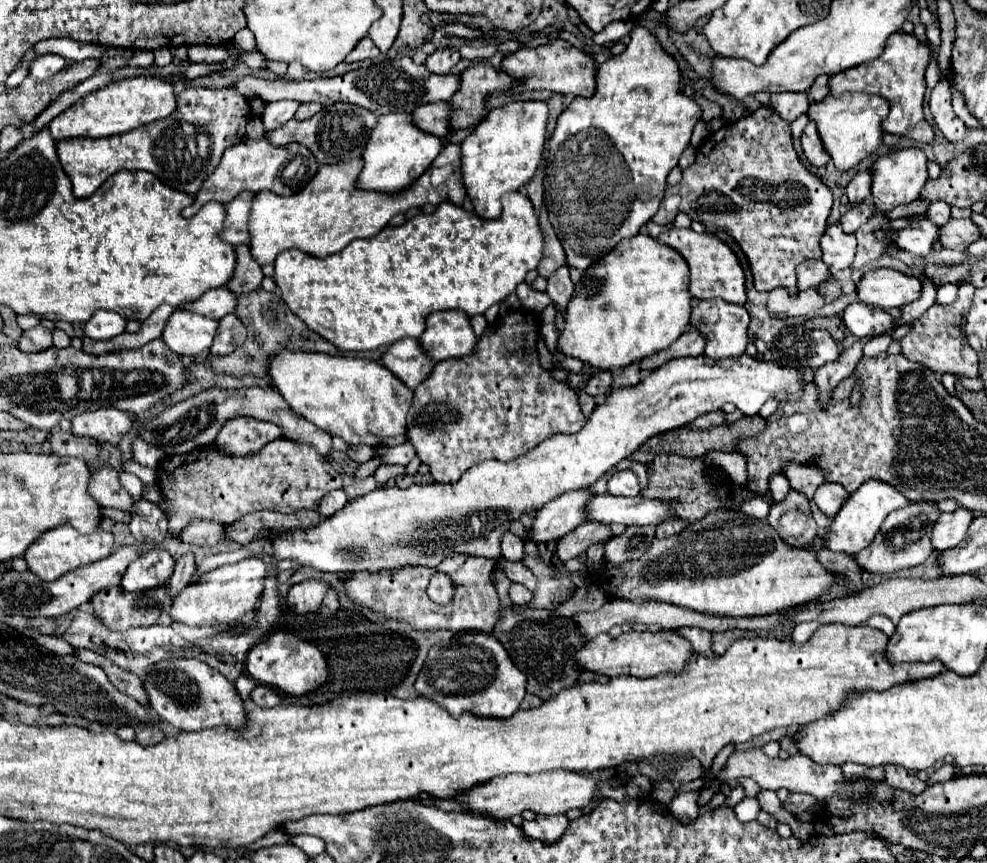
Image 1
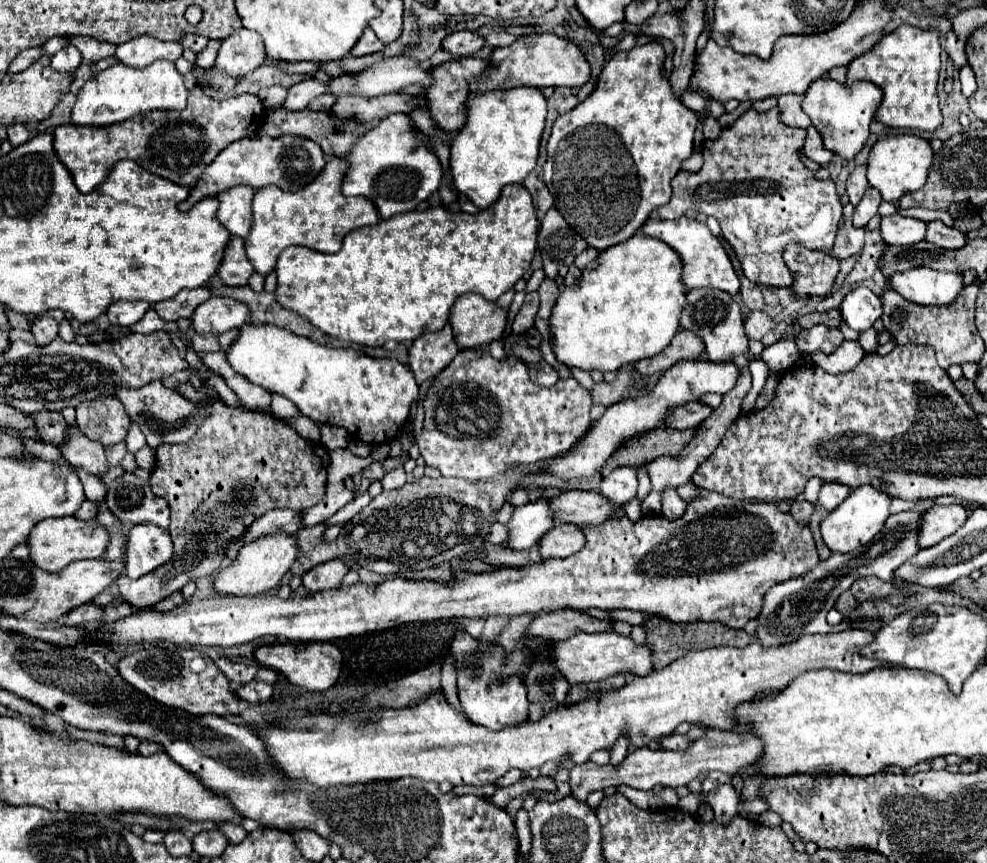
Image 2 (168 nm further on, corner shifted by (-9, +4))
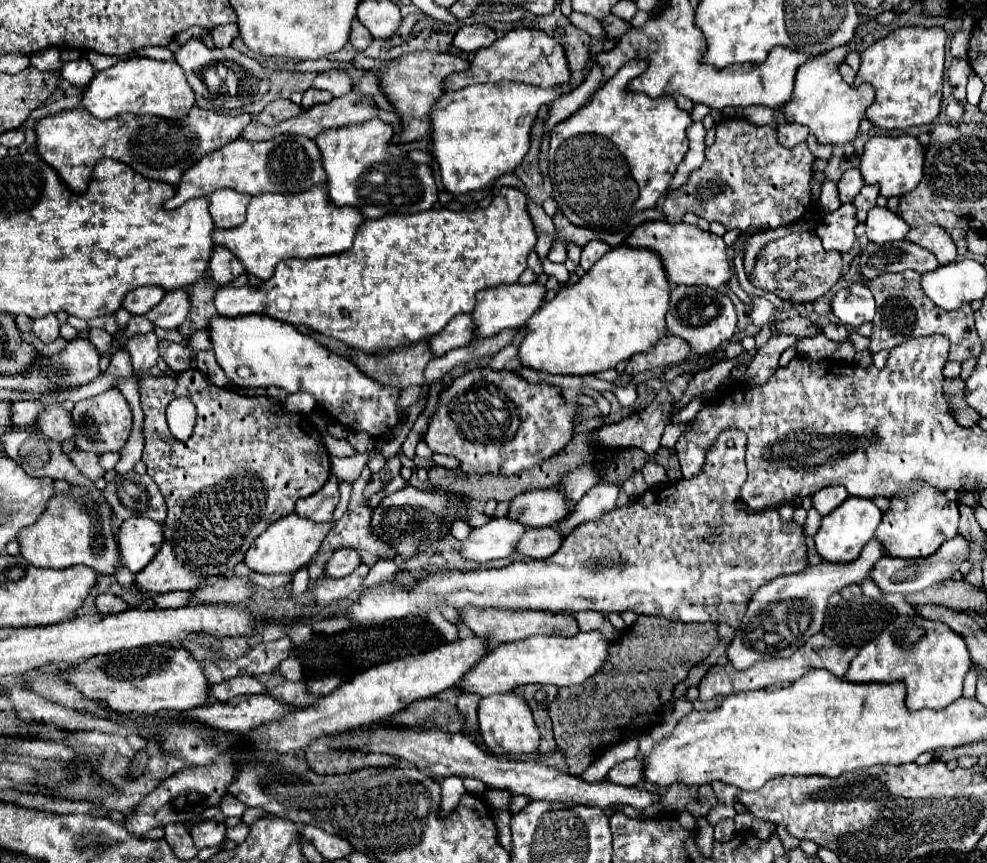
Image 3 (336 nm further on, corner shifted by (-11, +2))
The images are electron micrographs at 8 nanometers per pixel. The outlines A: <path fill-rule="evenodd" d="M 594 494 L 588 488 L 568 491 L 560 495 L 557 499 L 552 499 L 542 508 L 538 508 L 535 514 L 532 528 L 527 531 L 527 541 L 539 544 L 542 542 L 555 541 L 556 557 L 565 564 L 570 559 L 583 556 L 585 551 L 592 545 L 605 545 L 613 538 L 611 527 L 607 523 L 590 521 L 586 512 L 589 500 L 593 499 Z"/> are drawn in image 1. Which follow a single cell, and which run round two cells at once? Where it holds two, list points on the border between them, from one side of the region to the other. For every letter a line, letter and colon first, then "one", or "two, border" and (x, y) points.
A: two, border (589, 521), (585, 520), (555, 541)

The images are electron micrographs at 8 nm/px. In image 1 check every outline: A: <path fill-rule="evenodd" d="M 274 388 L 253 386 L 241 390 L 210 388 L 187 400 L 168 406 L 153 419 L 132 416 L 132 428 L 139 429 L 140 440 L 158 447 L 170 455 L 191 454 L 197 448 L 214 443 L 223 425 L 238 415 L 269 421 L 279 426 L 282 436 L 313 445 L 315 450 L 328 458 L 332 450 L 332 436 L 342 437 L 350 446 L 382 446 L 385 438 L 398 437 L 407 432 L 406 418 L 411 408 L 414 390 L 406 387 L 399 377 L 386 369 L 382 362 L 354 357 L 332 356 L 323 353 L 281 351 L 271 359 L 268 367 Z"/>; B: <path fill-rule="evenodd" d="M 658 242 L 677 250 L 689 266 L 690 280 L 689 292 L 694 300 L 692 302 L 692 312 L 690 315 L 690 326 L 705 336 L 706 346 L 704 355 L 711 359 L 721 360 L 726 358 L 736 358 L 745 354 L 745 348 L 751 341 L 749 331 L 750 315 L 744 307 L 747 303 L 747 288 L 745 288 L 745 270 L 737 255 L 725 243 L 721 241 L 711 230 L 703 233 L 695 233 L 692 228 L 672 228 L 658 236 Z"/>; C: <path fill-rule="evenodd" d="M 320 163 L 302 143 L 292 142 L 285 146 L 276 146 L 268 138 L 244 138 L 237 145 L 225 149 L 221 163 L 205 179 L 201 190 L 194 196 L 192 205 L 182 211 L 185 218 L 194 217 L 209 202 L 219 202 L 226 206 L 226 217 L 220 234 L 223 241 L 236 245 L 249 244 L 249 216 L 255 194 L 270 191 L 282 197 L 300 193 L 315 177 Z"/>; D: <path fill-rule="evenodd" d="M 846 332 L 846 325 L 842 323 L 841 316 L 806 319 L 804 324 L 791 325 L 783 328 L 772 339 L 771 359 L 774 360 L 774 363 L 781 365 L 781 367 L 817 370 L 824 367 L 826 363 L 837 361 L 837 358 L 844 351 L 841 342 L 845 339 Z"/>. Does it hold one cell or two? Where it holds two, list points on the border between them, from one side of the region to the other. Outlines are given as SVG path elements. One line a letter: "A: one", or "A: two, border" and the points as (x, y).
A: two, border (273, 388), (295, 412), (331, 436)
B: two, border (694, 300), (722, 298), (743, 306)
C: two, border (254, 194), (248, 190), (243, 190), (225, 205)
D: two, border (803, 325), (812, 329), (820, 328), (826, 330), (840, 344)

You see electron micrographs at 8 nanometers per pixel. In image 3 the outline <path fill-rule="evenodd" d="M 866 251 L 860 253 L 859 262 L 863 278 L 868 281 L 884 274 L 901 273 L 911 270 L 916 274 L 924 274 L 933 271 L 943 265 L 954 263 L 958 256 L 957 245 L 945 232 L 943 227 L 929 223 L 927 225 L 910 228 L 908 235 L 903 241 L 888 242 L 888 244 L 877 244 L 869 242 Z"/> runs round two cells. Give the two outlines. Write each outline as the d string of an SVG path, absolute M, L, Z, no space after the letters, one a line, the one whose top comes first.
M929 223L927 225L910 228L905 239L915 245L920 245L923 249L928 249L931 253L936 254L941 266L954 263L958 256L957 245L945 232L943 227Z
M893 241L888 244L869 242L866 251L860 253L859 262L863 278L868 281L884 274L911 270L924 274L940 268L936 254L911 241Z

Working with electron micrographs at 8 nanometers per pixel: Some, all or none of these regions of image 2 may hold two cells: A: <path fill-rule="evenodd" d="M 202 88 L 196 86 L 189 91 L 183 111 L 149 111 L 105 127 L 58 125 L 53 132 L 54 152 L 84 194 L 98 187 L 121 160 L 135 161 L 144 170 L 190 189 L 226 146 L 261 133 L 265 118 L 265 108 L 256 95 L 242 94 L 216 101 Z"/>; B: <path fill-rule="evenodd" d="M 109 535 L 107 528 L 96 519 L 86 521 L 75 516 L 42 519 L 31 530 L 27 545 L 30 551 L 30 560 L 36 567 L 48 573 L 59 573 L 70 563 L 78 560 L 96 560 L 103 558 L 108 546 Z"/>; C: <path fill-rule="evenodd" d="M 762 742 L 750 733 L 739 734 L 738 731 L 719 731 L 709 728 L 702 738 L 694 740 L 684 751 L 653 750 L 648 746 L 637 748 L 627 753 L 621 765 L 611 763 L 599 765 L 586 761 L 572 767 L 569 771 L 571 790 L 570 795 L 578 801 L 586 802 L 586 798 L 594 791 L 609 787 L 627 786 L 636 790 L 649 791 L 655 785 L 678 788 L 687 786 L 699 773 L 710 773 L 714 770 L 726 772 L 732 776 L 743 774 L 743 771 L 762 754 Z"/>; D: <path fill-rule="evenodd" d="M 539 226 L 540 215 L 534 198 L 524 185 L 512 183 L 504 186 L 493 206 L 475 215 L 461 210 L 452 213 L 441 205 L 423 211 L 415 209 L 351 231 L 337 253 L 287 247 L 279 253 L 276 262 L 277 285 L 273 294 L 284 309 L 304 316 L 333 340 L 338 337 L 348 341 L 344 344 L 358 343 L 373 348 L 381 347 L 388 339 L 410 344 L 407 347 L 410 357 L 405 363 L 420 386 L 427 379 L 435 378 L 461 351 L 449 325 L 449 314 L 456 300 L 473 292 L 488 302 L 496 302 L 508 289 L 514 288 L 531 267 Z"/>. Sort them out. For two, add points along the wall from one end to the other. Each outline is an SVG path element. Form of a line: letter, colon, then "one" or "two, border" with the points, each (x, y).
A: one
B: one
C: one
D: two, border (448, 324), (437, 330), (426, 331), (409, 343)

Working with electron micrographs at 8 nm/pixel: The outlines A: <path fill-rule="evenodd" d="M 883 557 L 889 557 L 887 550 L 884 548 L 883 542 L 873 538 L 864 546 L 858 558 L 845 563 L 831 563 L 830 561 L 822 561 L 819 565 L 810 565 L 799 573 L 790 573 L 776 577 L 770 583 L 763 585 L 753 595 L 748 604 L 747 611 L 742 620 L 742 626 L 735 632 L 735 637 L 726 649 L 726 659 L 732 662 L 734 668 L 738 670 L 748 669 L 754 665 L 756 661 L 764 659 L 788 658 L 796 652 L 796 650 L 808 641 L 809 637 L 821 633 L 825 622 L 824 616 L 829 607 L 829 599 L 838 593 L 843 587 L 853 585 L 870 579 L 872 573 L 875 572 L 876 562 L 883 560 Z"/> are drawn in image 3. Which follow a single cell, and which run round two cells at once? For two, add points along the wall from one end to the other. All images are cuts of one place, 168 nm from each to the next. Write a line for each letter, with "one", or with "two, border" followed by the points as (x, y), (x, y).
A: one

